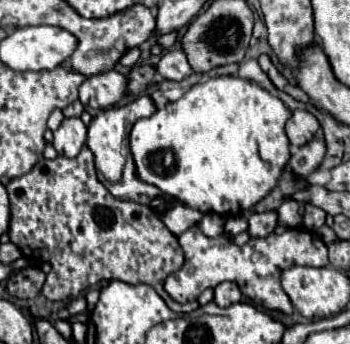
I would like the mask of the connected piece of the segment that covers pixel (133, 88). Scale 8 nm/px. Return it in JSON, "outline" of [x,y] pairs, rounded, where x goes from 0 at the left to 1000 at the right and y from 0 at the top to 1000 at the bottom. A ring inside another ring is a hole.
{"outline":[[[386,189],[363,212],[363,270],[397,276],[403,265],[414,265],[437,241],[437,218],[443,218],[437,195],[426,195],[426,189]]]}

